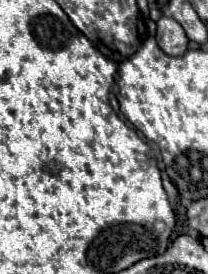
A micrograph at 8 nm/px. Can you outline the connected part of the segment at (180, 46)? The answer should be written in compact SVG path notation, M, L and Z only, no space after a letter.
M160 16L160 20L156 22L156 42L160 44L160 50L168 56L182 56L188 48L188 38L182 26L166 16Z

